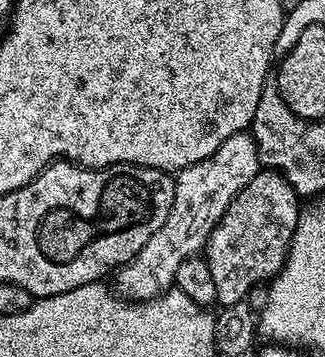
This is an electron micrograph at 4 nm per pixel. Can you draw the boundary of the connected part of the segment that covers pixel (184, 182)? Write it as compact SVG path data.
M245 130L226 138L222 146L214 150L202 162L194 162L194 166L186 166L174 179L174 202L170 206L170 214L166 214L166 222L138 250L136 257L128 264L123 264L115 273L114 288L123 299L130 301L153 300L176 283L178 266L186 262L186 258L201 255L207 249L208 236L218 226L222 214L226 214L226 206L234 202L238 190L250 182L262 170L256 143L251 131Z

